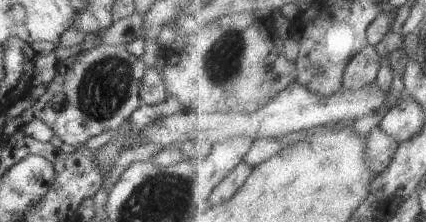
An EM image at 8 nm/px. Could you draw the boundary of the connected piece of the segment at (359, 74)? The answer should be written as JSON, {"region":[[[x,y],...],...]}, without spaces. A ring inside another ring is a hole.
{"region":[[[373,44],[363,49],[347,67],[344,76],[345,88],[358,91],[375,83],[381,72],[381,60],[383,57]]]}

